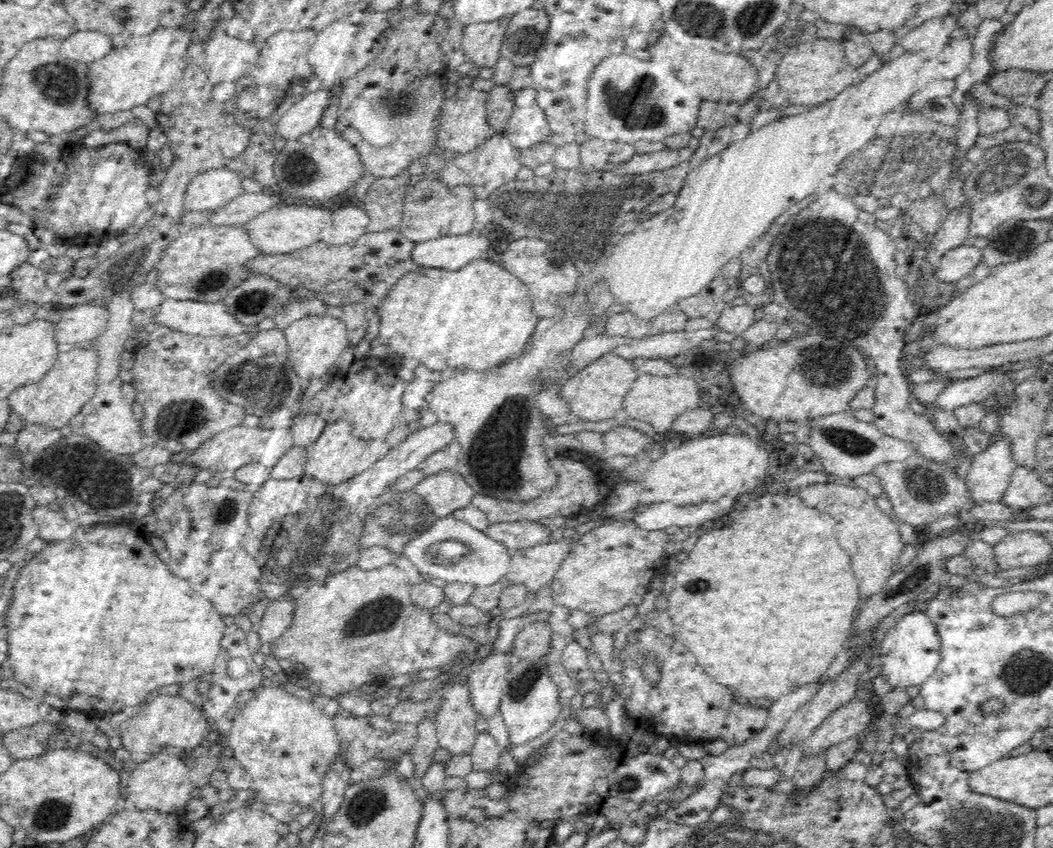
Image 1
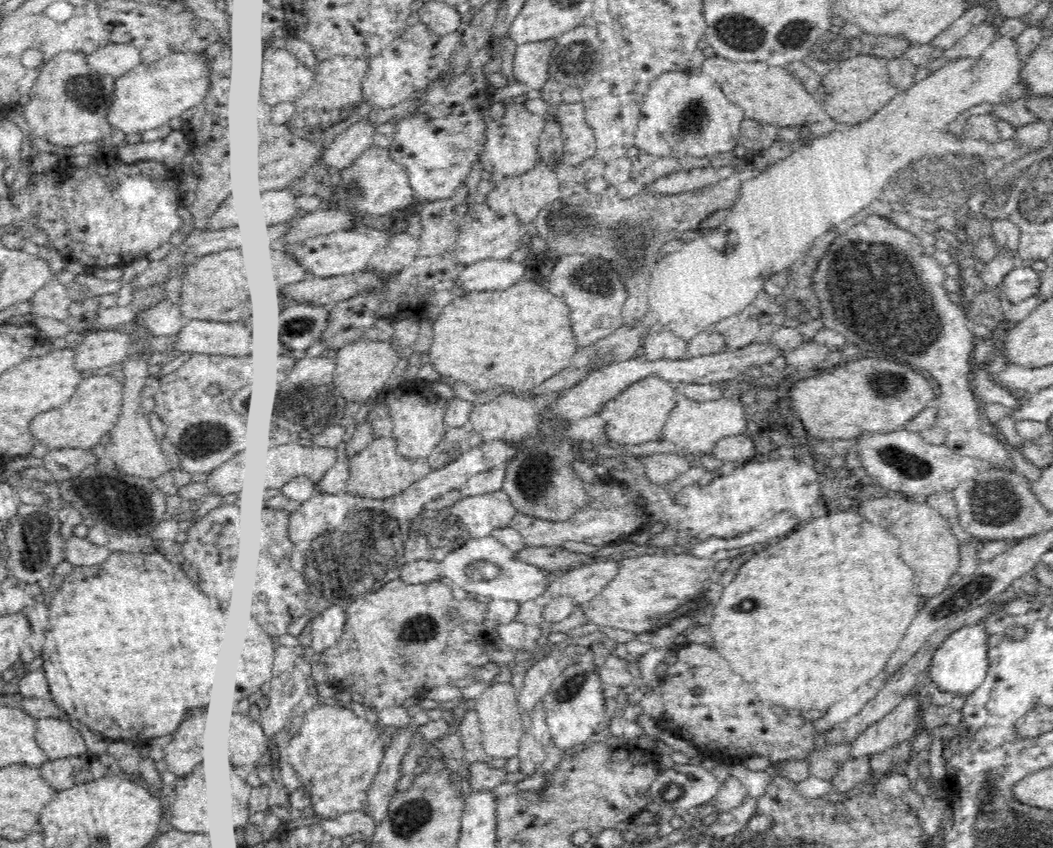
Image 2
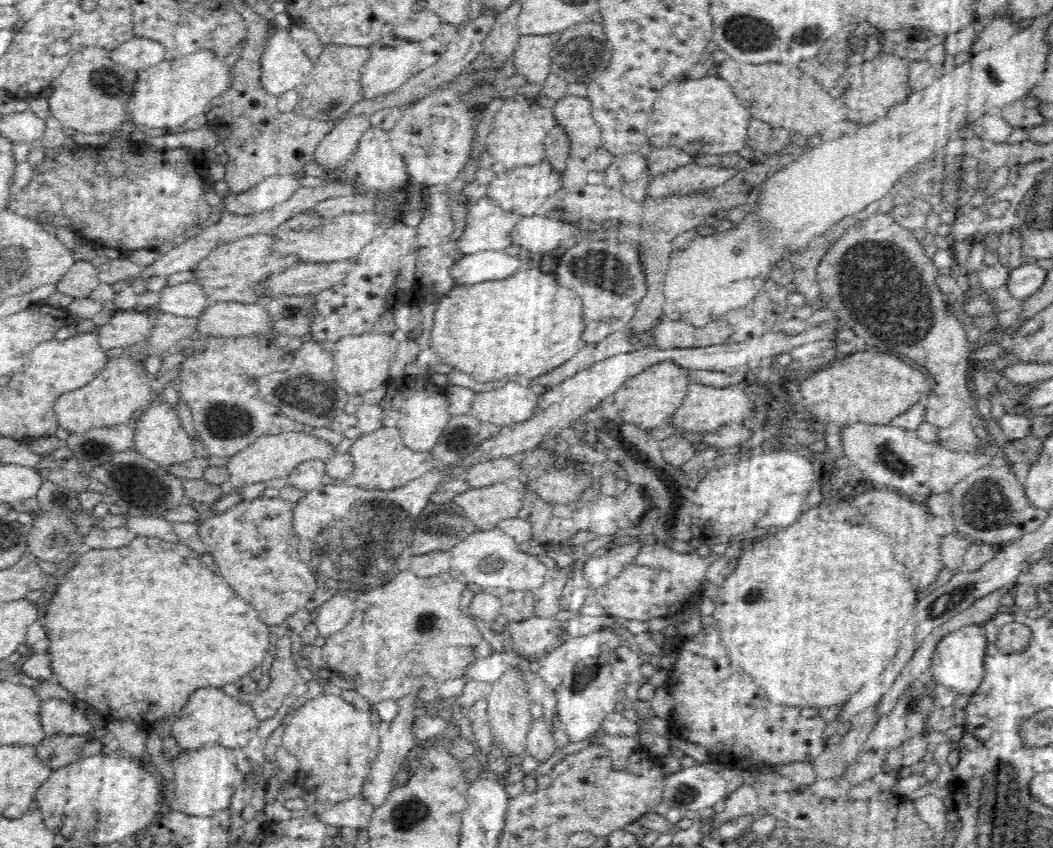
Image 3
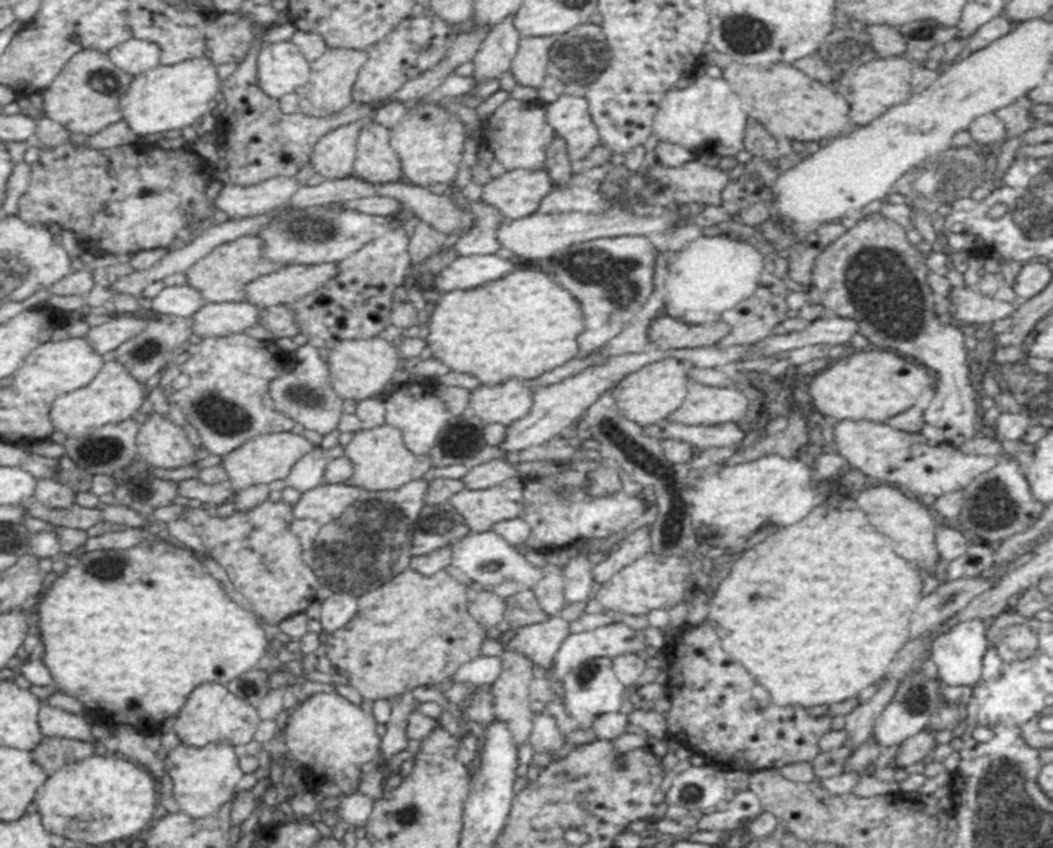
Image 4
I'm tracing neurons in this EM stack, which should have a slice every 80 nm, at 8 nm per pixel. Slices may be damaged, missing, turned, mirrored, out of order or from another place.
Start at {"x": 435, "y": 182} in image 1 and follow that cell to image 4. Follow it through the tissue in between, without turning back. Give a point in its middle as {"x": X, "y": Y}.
{"x": 481, "y": 240}

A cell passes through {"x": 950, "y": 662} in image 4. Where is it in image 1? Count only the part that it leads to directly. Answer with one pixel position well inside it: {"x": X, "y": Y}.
{"x": 909, "y": 655}

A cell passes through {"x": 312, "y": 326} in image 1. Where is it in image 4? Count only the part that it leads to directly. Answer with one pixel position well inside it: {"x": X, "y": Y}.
{"x": 359, "y": 369}

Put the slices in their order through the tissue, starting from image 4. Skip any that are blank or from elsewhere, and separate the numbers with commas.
4, 3, 2, 1

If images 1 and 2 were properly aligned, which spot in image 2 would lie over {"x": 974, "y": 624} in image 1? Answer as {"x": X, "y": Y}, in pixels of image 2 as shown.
{"x": 1027, "y": 639}

